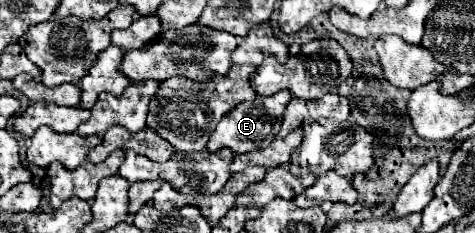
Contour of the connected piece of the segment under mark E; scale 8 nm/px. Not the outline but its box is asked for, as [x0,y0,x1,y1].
[206,89,292,153]

